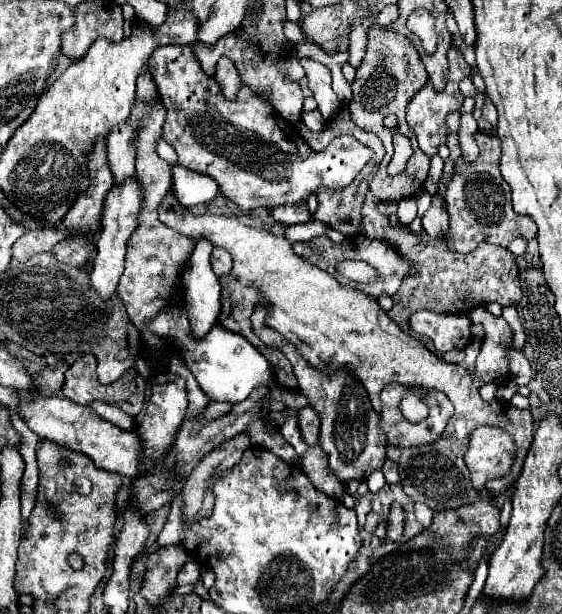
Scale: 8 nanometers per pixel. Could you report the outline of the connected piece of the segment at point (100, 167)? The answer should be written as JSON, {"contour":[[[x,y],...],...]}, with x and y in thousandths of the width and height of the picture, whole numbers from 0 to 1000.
{"contour":[[[189,233],[174,236],[174,249],[167,249],[167,256],[160,256],[160,308],[153,314],[146,314],[139,321],[139,327],[132,331],[132,337],[117,347],[117,353],[110,357],[110,370],[125,376],[125,383],[107,393],[103,399],[96,399],[93,412],[103,425],[121,428],[128,435],[153,435],[160,428],[160,419],[171,412],[171,386],[178,376],[178,353],[181,353],[181,337],[185,337],[185,324],[189,314],[199,308],[199,288],[196,288],[196,272],[189,269]]]}

